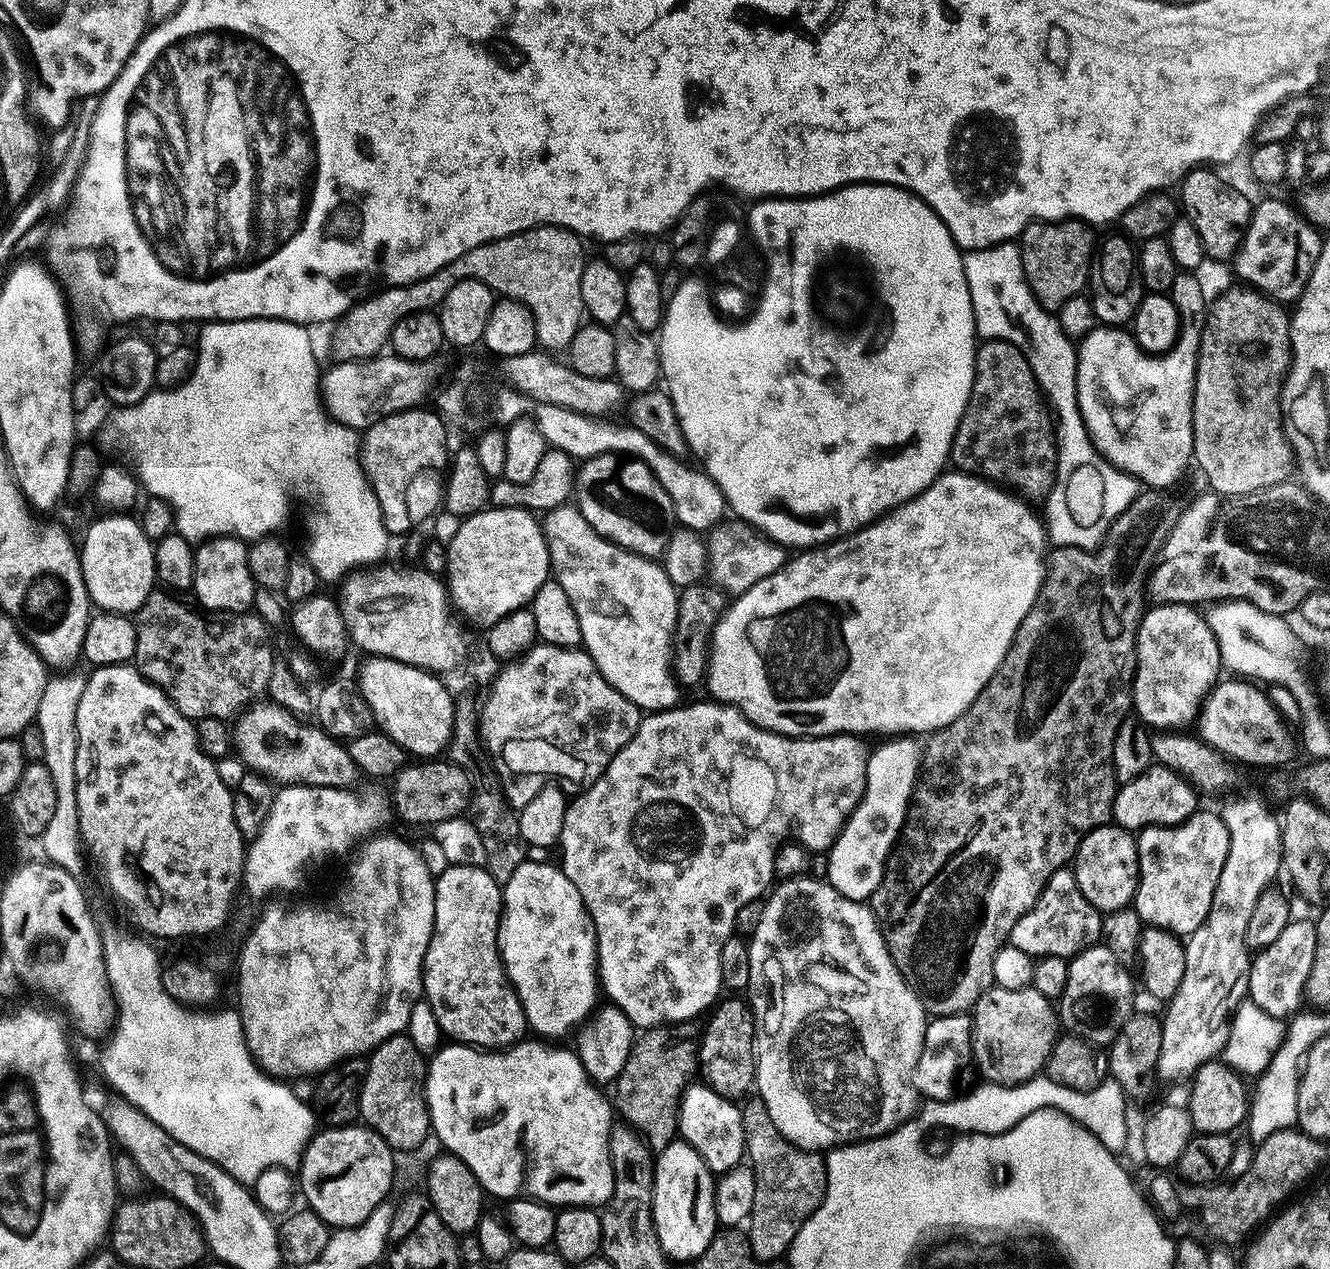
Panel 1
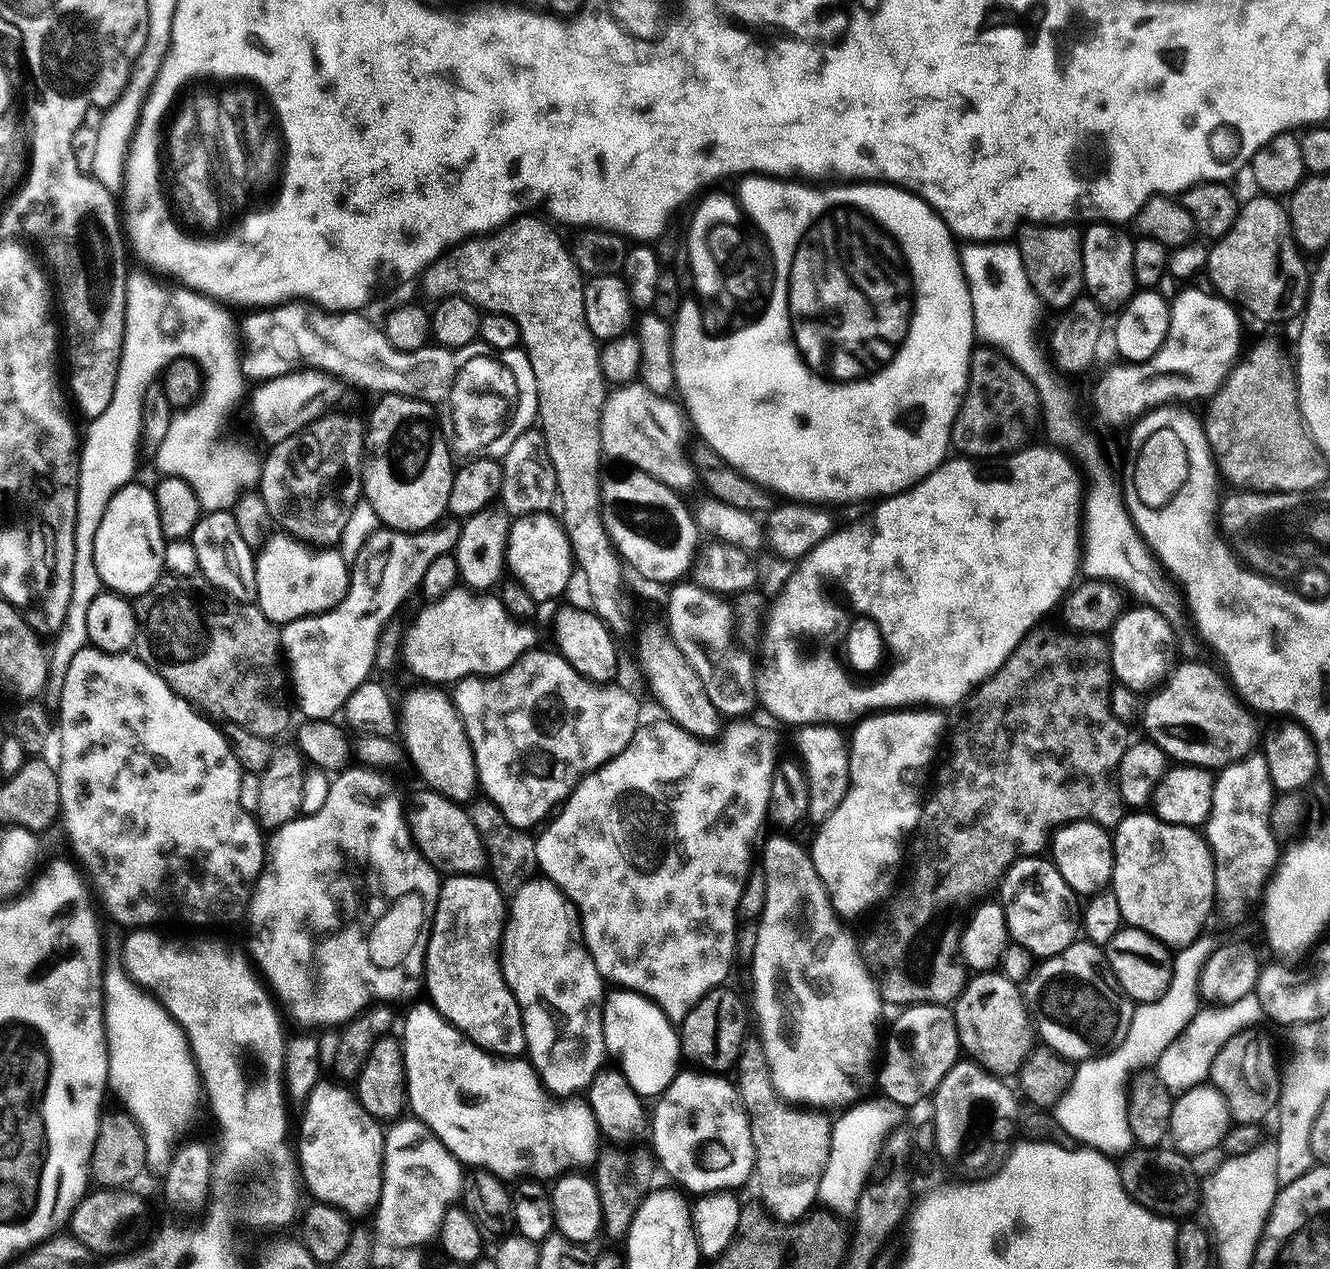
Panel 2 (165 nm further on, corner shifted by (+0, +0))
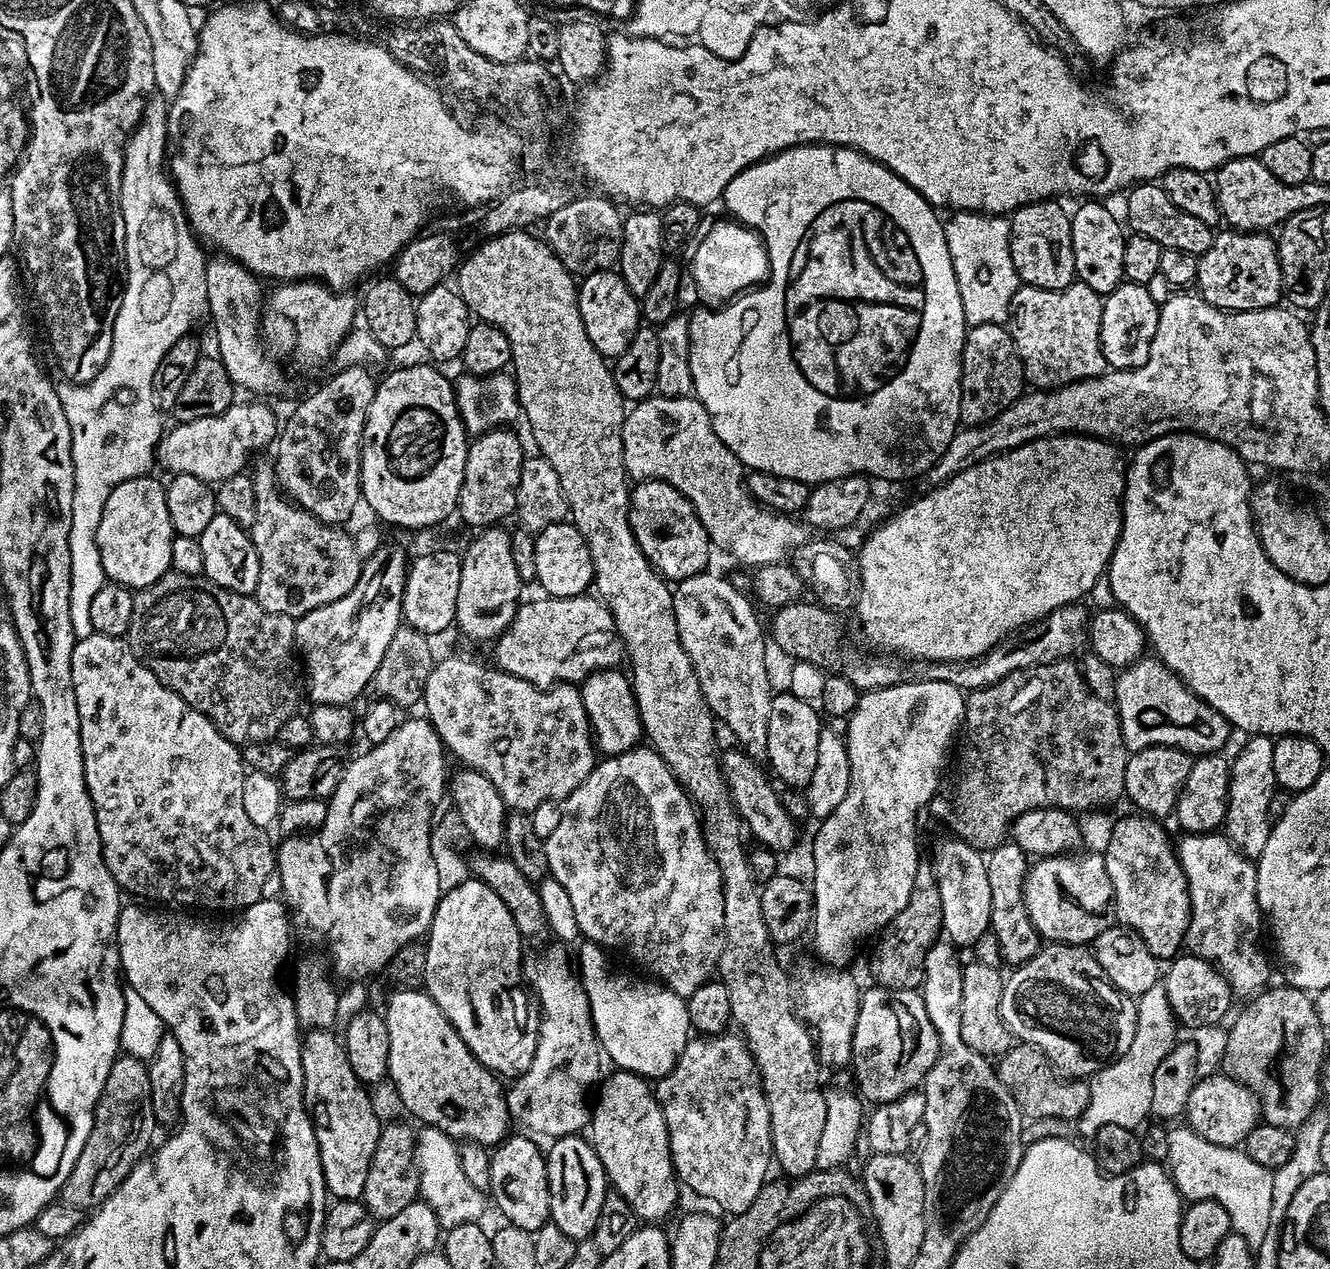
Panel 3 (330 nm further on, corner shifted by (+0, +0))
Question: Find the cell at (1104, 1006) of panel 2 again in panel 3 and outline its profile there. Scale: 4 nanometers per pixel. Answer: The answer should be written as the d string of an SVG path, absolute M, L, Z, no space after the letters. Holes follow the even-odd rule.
M1052 942L1041 947L1037 956L1019 965L1013 972L1016 973L1005 979L1002 990L1000 1013L1004 1025L1012 1031L1017 1041L1040 1048L1061 1076L1091 1078L1104 1065L1112 1063L1122 1054L1126 1054L1126 1050L1130 1050L1130 1042L1134 1042L1136 1029L1137 1001L1118 991L1110 983L1102 966L1098 966L1098 958L1091 947Z

